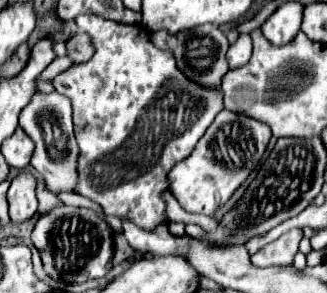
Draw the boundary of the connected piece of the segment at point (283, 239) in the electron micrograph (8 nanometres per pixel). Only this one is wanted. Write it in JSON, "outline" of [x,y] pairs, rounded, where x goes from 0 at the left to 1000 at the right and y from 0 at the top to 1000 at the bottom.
{"outline":[[[899,778],[899,785],[875,792],[875,799],[862,799],[850,819],[838,819],[820,840],[795,846],[771,874],[777,908],[792,915],[887,908],[905,860],[911,860],[911,833],[917,833],[924,812],[930,812],[930,792],[917,778]]]}

